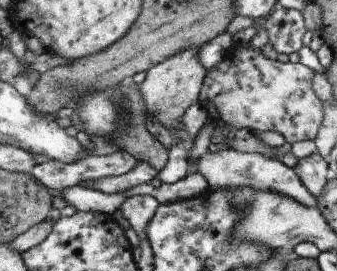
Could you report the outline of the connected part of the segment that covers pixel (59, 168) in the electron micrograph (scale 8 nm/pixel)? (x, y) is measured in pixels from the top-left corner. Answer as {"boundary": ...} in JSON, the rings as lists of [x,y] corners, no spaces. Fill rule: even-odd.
{"boundary":[[[116,151],[109,156],[86,156],[72,164],[49,160],[34,167],[32,175],[47,188],[62,192],[82,181],[124,175],[138,165],[138,159],[126,151]]]}

